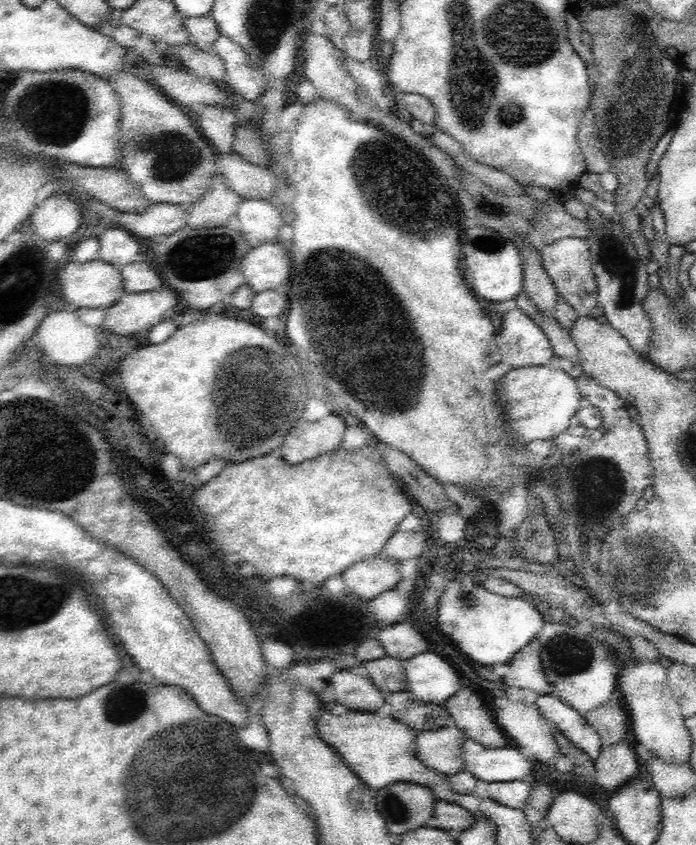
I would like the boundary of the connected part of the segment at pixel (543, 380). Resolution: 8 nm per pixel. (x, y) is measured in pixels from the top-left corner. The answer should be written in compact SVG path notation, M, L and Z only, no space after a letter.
M548 364L512 368L506 376L502 376L500 382L510 430L522 444L530 444L532 440L548 440L562 434L570 426L570 418L578 414L580 402L584 400L576 378L570 372L550 368Z

